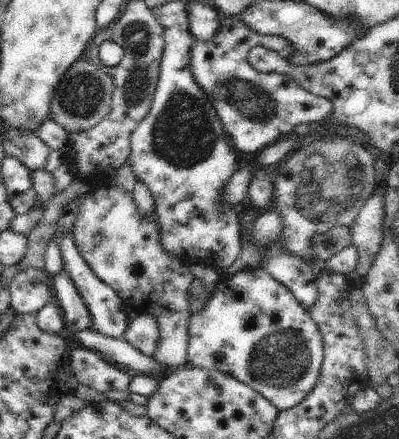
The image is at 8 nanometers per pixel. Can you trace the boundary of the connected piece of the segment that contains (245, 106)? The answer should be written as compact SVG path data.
M223 17L221 27L211 41L191 45L191 73L197 85L209 95L230 143L243 153L263 153L265 147L294 134L297 125L325 119L333 111L328 98L301 89L297 81L283 73L261 73L248 61L253 47L266 47L287 58L293 55L293 45L283 37L259 35L239 17Z

